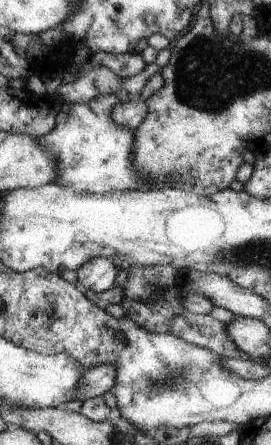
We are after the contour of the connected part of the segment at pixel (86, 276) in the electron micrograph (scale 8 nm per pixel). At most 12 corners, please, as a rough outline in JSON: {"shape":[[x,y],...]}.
{"shape":[[114,258],[89,259],[77,281],[103,292],[114,285],[120,267]]}

